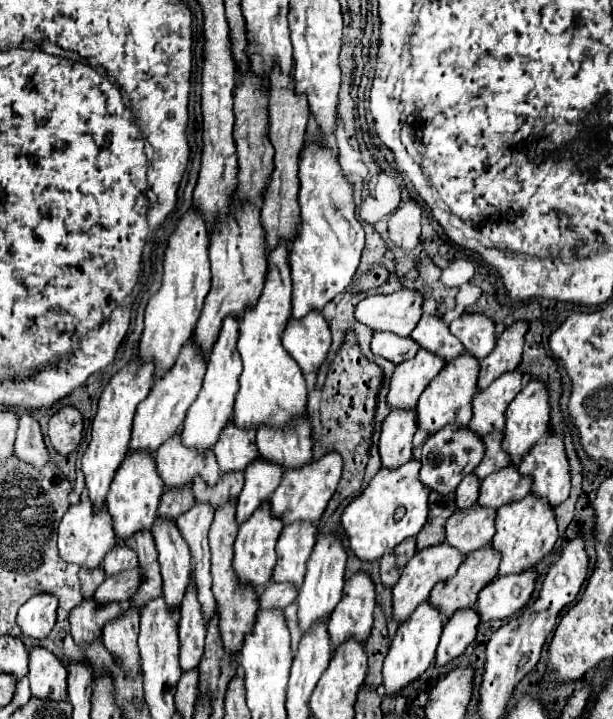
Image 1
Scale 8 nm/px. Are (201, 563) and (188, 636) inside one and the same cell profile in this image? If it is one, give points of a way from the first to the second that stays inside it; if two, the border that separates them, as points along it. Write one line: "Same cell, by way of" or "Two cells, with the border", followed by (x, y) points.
Two cells, with the border (193, 581), (196, 586), (197, 600), (201, 605), (201, 612), (203, 613), (203, 618), (207, 626)

